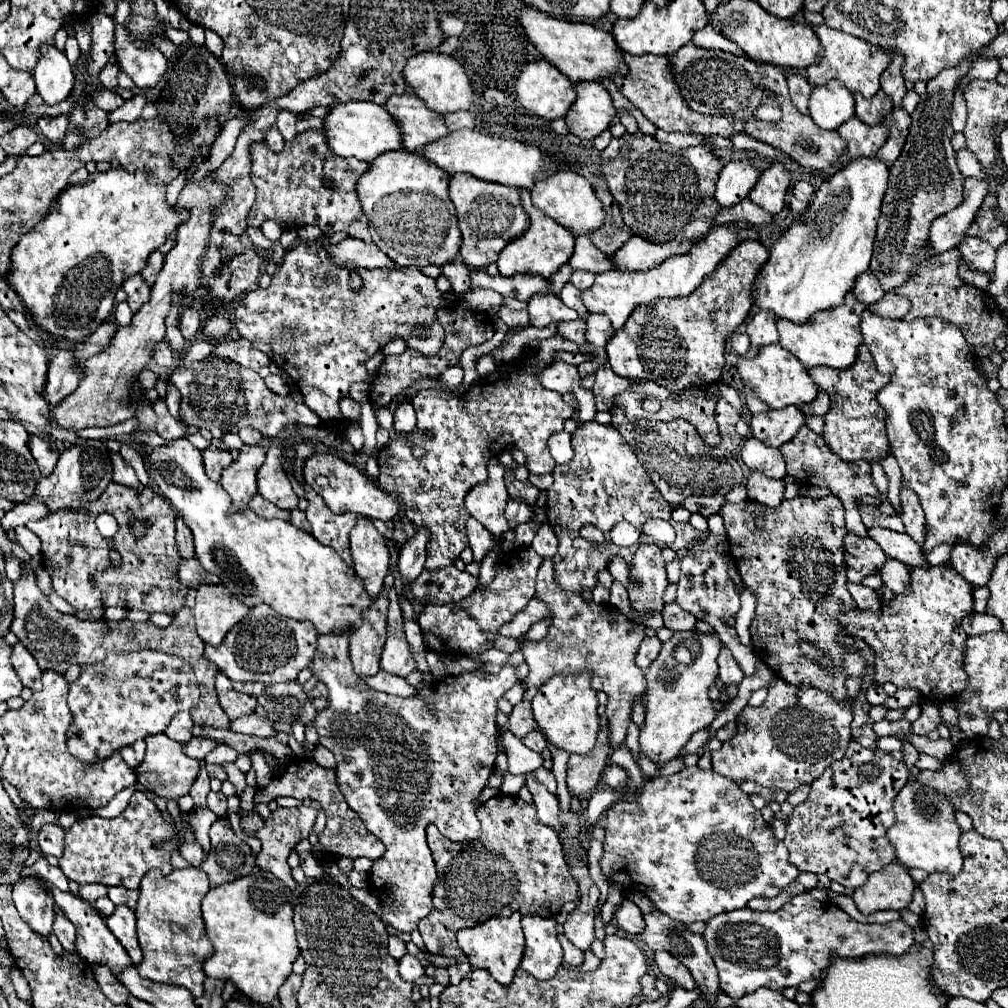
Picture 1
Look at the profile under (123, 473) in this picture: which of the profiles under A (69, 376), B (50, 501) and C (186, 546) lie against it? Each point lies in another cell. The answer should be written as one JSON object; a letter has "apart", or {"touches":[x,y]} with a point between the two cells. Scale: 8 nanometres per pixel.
{"A":"apart","B":{"touches":[111,465]},"C":"apart"}

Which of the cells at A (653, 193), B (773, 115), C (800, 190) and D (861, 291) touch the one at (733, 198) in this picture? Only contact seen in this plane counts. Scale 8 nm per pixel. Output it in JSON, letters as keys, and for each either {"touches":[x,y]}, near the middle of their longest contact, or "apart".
{"A":{"touches":[715,187]},"B":"apart","C":"apart","D":"apart"}

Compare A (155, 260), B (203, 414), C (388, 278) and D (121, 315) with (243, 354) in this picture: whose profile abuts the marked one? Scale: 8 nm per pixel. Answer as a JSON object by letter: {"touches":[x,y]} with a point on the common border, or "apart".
{"A":"apart","B":{"touches":[233,362]},"C":{"touches":[256,348]},"D":"apart"}

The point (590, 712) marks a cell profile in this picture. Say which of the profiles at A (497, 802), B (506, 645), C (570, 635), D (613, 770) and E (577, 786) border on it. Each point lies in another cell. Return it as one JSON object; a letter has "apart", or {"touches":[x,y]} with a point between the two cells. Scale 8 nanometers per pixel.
{"A":"apart","B":"apart","C":{"touches":[571,675]},"D":"apart","E":{"touches":[583,753]}}

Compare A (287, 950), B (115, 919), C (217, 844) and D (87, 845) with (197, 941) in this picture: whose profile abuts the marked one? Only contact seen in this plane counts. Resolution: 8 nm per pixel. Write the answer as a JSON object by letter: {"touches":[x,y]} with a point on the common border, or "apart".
{"A":{"touches":[205,932]},"B":{"touches":[137,938]},"C":{"touches":[206,875]},"D":{"touches":[151,869]}}

